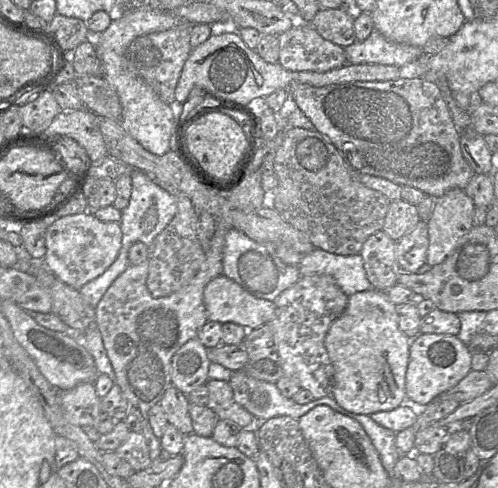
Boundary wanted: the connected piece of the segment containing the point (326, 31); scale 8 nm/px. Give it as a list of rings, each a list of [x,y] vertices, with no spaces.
[[[344,7],[320,9],[311,21],[311,25],[326,40],[343,48],[356,41],[354,32],[355,11]]]

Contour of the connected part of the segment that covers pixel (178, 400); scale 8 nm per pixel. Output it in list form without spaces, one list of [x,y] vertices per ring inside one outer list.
[[[172,385],[165,391],[159,404],[169,424],[173,425],[184,436],[193,433],[186,395]]]

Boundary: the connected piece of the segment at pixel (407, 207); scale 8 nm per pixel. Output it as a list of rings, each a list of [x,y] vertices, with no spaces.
[[[403,199],[390,201],[382,230],[394,241],[398,241],[420,221],[417,206]]]

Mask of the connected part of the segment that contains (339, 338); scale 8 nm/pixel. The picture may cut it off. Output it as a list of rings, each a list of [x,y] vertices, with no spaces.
[[[374,288],[348,297],[342,314],[330,325],[324,346],[333,366],[331,396],[345,410],[361,415],[390,411],[405,398],[410,338],[398,326],[396,305]]]

